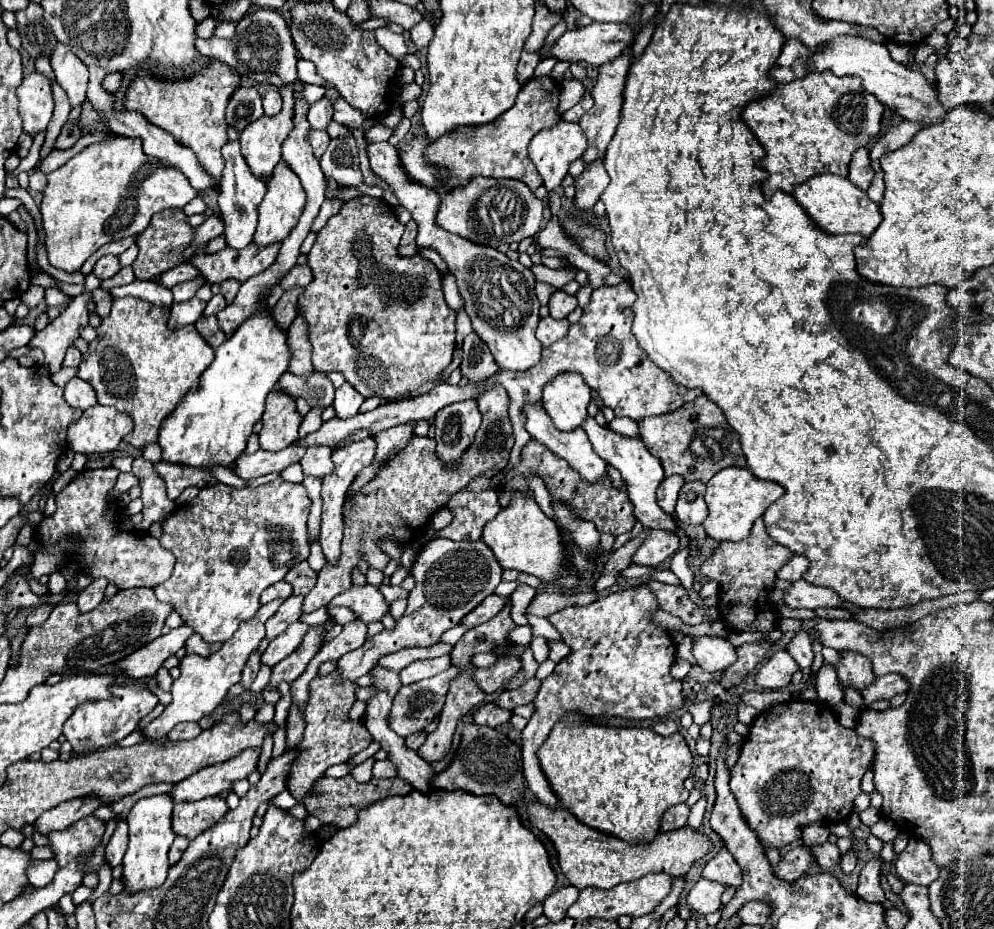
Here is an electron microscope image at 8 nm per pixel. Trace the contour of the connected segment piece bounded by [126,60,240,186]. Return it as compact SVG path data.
M212 60L206 70L184 82L156 82L148 72L144 72L144 76L140 74L128 88L126 108L144 114L154 126L172 134L182 146L188 146L196 154L200 166L204 166L204 170L208 170L208 174L216 178L216 186L220 186L224 170L224 158L220 150L228 142L224 110L230 94L238 86L238 74L218 60Z

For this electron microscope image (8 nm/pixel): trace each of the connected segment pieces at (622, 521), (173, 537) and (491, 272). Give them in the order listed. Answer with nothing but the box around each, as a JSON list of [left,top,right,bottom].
[[500,440,634,536],[154,478,312,642],[368,142,542,370]]

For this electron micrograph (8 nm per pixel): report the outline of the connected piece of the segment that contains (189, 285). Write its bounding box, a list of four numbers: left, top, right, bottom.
[172,278,204,302]

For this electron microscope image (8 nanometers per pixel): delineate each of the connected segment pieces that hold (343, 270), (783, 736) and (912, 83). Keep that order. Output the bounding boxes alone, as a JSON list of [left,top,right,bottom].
[[298,196,456,400],[730,700,874,850],[808,38,946,124]]

